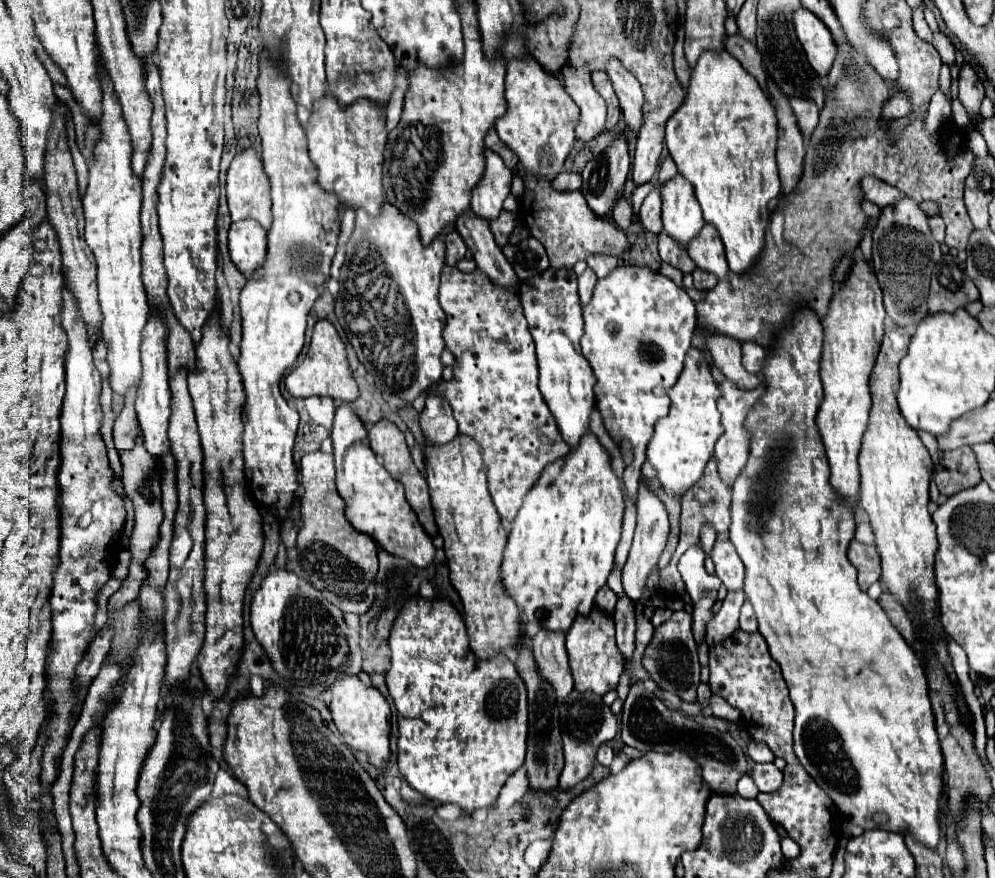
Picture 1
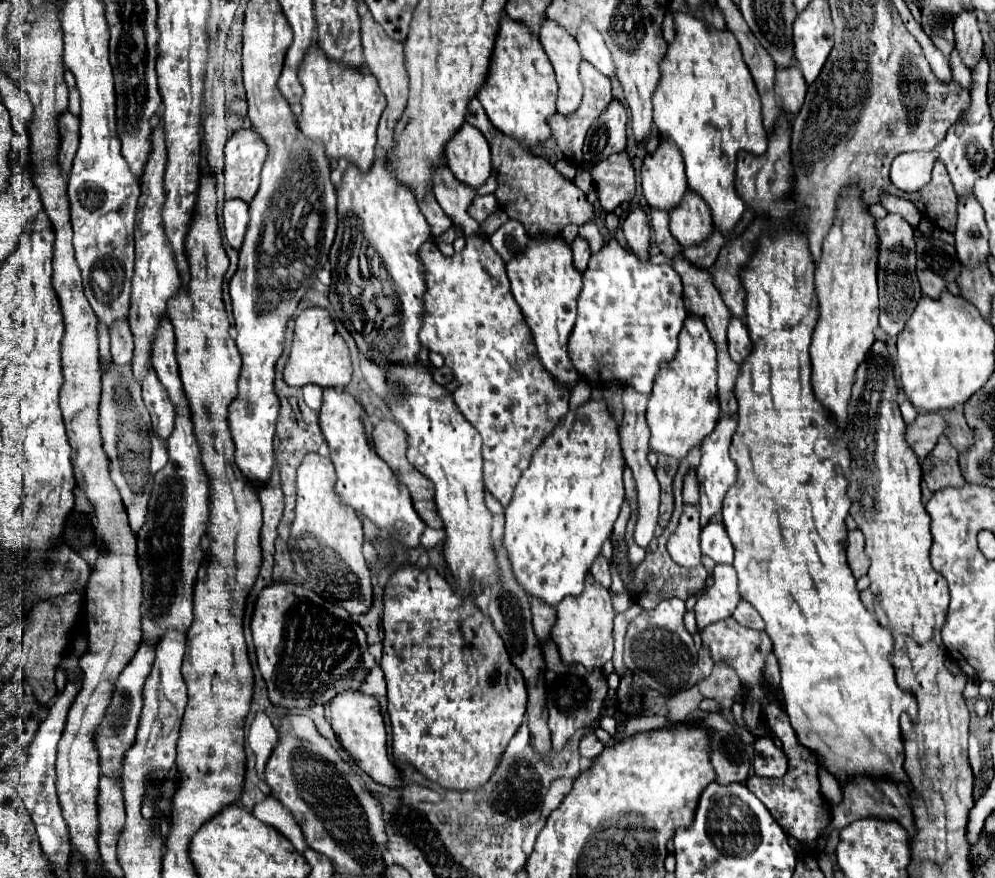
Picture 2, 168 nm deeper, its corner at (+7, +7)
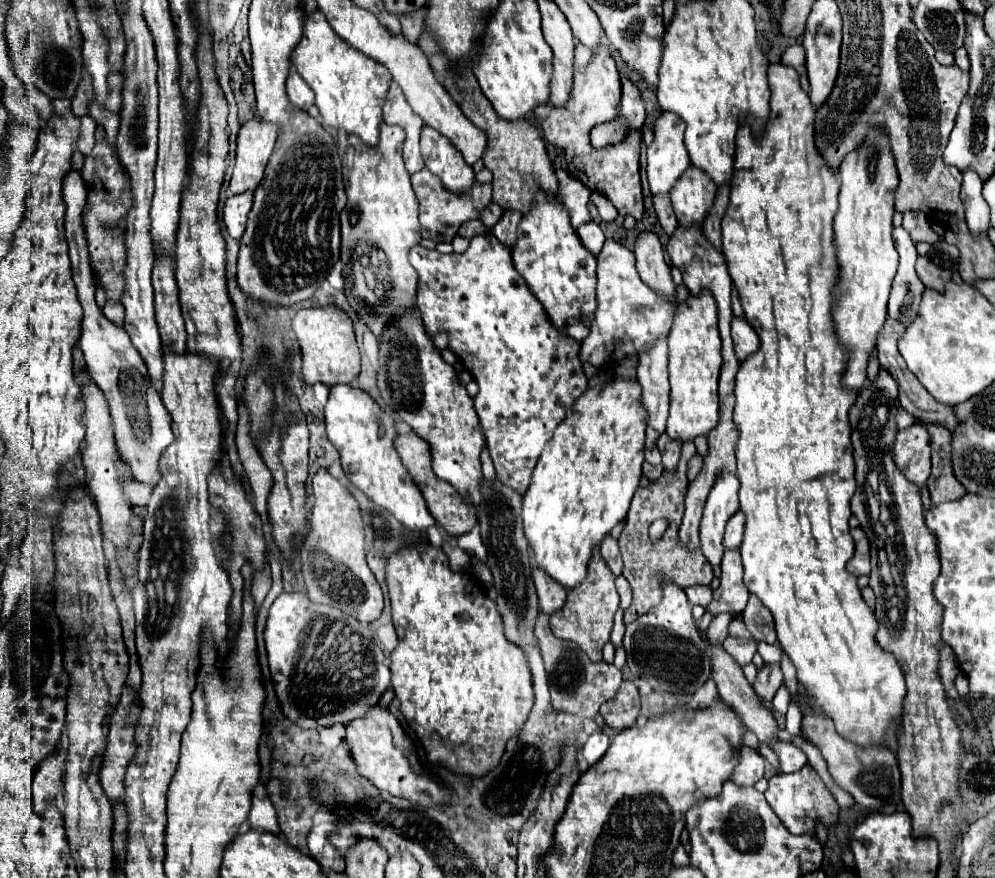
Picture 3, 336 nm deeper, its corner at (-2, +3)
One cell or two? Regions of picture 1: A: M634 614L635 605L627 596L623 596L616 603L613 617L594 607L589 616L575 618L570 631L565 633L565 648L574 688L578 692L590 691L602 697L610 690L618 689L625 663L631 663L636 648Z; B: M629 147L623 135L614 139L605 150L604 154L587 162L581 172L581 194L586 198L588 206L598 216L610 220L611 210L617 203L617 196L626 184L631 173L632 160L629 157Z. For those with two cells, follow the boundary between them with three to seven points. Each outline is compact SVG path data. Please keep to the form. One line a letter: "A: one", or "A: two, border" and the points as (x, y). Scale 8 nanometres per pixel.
A: two, border (613, 617), (614, 641), (625, 662)
B: one

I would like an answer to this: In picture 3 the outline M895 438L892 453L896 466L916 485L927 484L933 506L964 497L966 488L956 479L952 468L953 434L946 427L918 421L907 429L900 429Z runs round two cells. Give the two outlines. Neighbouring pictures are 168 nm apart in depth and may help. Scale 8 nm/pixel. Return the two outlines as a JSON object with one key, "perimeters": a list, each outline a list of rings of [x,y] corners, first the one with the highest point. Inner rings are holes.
{"perimeters":[[[[918,421],[907,429],[900,429],[895,438],[892,453],[900,472],[916,485],[927,484],[931,472],[931,444],[925,424]]],[[[925,424],[930,433],[931,472],[927,486],[933,506],[964,497],[966,488],[955,477],[952,468],[952,438],[946,427]]]]}

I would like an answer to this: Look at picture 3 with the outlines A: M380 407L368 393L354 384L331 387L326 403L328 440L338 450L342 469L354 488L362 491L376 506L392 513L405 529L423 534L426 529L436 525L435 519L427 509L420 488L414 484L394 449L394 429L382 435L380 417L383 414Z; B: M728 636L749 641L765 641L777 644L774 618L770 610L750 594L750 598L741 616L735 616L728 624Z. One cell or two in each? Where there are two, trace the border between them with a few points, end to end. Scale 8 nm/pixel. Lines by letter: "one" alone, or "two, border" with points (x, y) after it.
A: one
B: two, border (741, 616), (746, 628), (753, 640)

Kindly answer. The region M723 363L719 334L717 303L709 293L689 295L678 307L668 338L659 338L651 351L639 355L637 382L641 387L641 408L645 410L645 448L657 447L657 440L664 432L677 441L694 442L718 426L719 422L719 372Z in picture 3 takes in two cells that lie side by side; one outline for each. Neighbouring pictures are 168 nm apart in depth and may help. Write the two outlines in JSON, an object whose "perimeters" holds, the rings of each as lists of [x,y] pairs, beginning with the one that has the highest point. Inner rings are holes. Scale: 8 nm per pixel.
{"perimeters":[[[[690,294],[678,307],[667,344],[670,403],[665,432],[670,439],[694,442],[701,436],[707,437],[719,422],[719,372],[723,359],[717,303],[711,294]]],[[[659,338],[651,351],[639,355],[637,382],[641,387],[641,408],[645,410],[645,448],[657,447],[657,440],[665,432],[666,422],[669,417],[669,376],[667,371],[668,344],[667,338]]]]}

